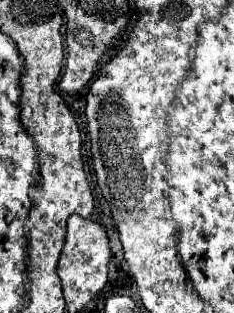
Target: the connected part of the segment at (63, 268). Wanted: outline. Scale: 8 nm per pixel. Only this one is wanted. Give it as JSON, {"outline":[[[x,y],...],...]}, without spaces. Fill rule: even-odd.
{"outline":[[[78,214],[68,218],[68,234],[56,270],[62,282],[98,282],[98,292],[100,292],[108,280],[110,256],[112,254],[108,246],[108,236],[98,222],[84,220]]]}

